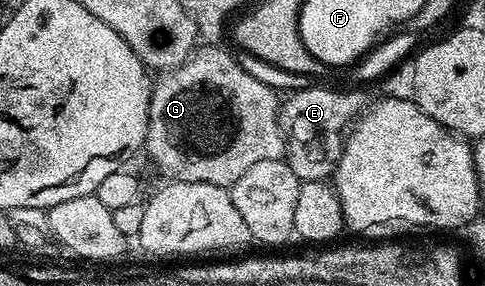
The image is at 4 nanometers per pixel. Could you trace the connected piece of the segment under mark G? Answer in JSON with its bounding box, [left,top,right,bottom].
[143,47,287,189]

